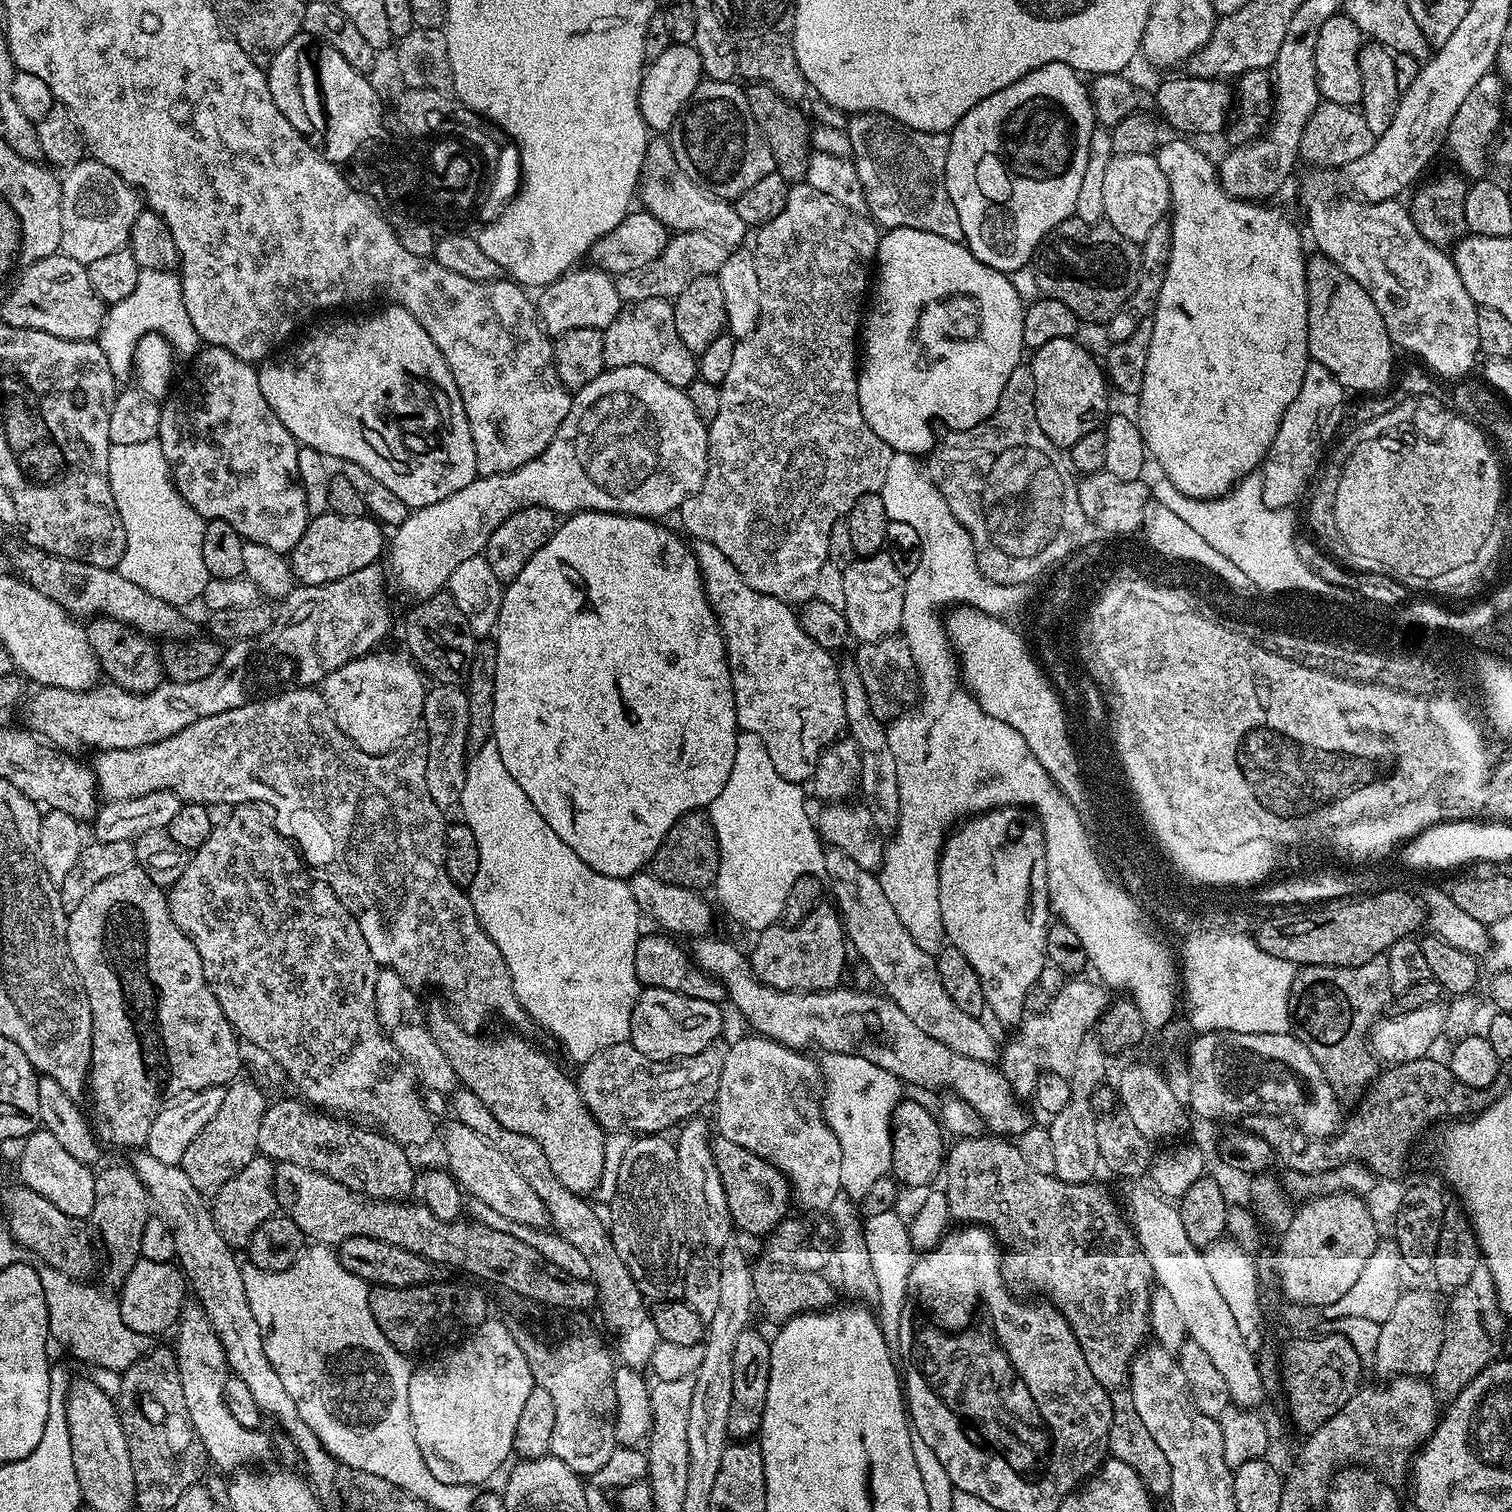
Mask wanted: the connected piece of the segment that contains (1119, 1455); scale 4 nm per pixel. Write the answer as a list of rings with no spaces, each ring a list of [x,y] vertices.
[[[977,1134],[966,1136],[955,1141],[956,1145],[949,1147],[946,1152],[946,1159],[942,1169],[942,1191],[946,1202],[950,1206],[950,1214],[952,1220],[960,1226],[979,1226],[987,1228],[1001,1245],[1004,1244],[1008,1248],[1013,1248],[1016,1251],[1016,1260],[1020,1263],[1020,1268],[1024,1271],[1024,1280],[1036,1292],[1041,1292],[1041,1297],[1047,1298],[1054,1305],[1057,1312],[1063,1314],[1066,1322],[1074,1330],[1076,1340],[1082,1346],[1082,1354],[1086,1358],[1086,1366],[1090,1366],[1090,1374],[1094,1374],[1094,1378],[1098,1378],[1098,1382],[1108,1391],[1108,1397],[1112,1400],[1112,1425],[1110,1426],[1110,1434],[1108,1435],[1108,1452],[1115,1459],[1126,1462],[1126,1466],[1134,1466],[1134,1470],[1141,1476],[1144,1483],[1157,1497],[1162,1498],[1168,1496],[1170,1490],[1170,1462],[1166,1462],[1166,1454],[1162,1454],[1162,1450],[1158,1450],[1158,1442],[1154,1442],[1153,1435],[1150,1430],[1146,1430],[1146,1426],[1142,1426],[1142,1418],[1138,1416],[1138,1410],[1134,1408],[1131,1391],[1127,1387],[1120,1388],[1120,1383],[1125,1383],[1125,1373],[1129,1371],[1133,1356],[1145,1347],[1146,1341],[1150,1336],[1150,1317],[1152,1315],[1152,1289],[1154,1287],[1154,1277],[1152,1267],[1146,1258],[1146,1254],[1142,1250],[1142,1246],[1136,1241],[1136,1234],[1132,1231],[1125,1213],[1116,1205],[1116,1200],[1097,1182],[1089,1182],[1086,1184],[1071,1184],[1065,1180],[1059,1180],[1054,1174],[1047,1176],[1046,1174],[1038,1174],[1038,1170],[1032,1169],[1027,1162],[1022,1159],[1022,1154],[1017,1150],[1015,1143],[1011,1139],[1001,1138],[995,1134]]]

